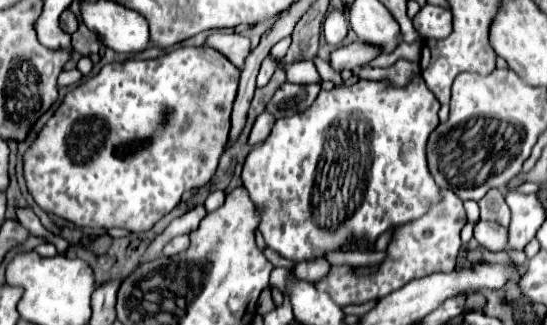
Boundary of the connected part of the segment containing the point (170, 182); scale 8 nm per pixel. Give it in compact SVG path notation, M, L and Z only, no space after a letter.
M177 48L173 52L161 54L155 60L129 60L123 64L107 64L101 68L101 72L93 78L87 78L79 88L71 90L63 104L57 108L53 118L45 124L45 128L39 132L39 138L31 144L31 148L25 154L25 180L29 186L29 192L33 194L35 202L45 210L53 212L61 218L71 220L73 224L81 228L111 228L119 226L131 232L141 232L153 228L155 222L159 222L165 214L169 214L181 200L183 192L201 188L205 186L211 176L217 170L219 156L225 150L227 136L229 136L229 126L231 126L231 106L237 94L239 86L239 74L241 70L221 52L213 48Z

